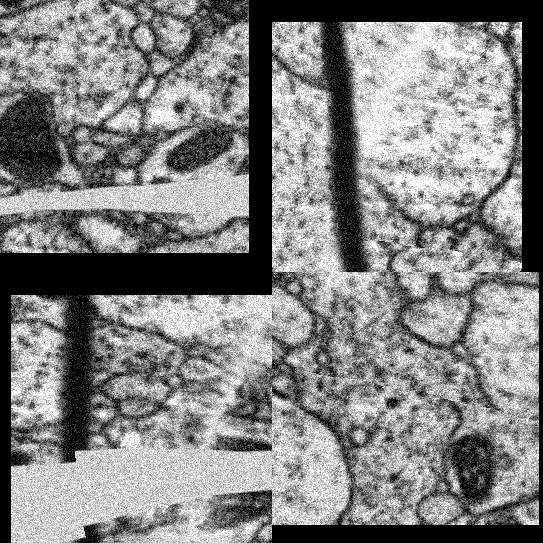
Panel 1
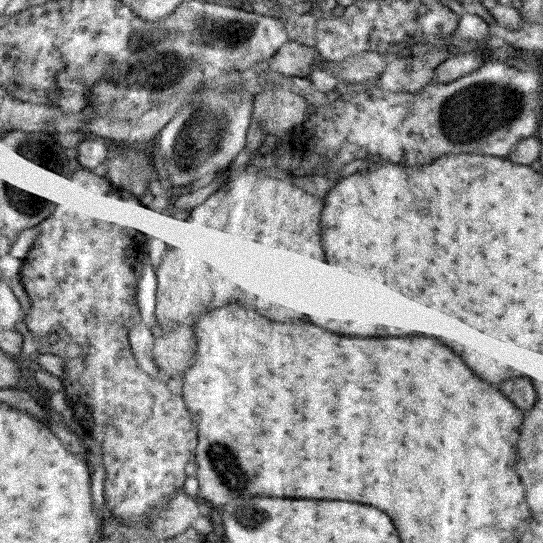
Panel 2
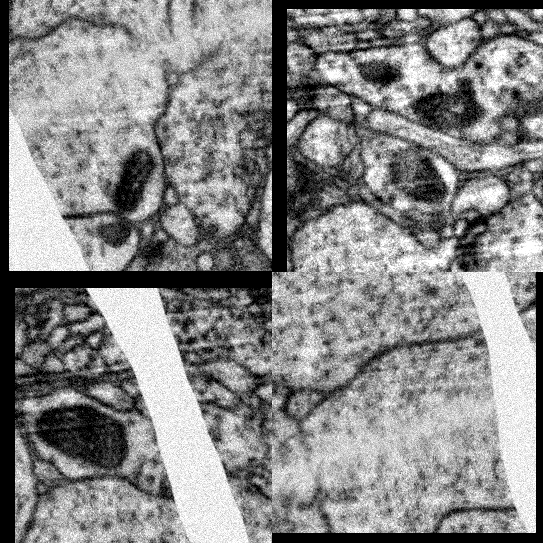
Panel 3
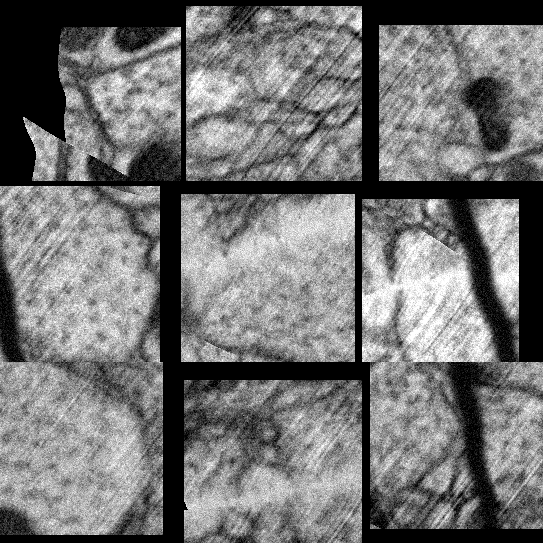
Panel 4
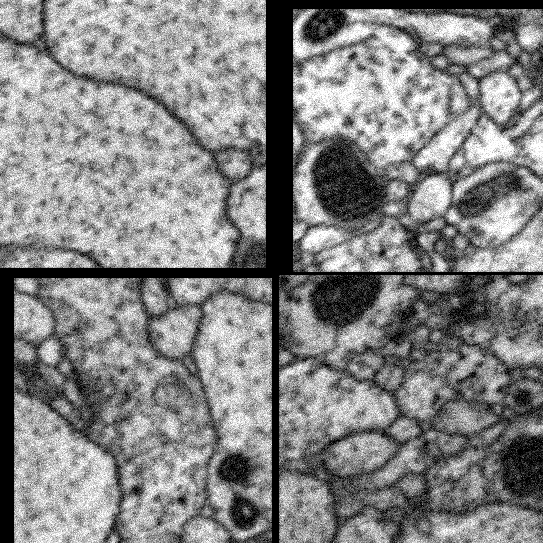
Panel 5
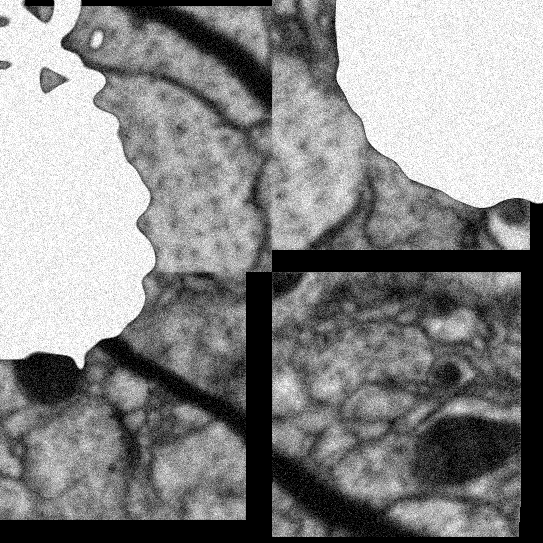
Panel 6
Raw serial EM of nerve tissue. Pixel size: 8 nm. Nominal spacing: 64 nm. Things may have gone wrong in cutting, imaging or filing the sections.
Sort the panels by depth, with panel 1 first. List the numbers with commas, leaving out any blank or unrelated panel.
1, 4, 5, 6, 3, 2

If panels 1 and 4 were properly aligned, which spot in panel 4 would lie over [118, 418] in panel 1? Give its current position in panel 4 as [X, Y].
[318, 132]

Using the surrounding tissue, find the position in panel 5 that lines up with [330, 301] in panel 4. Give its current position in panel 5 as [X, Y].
[221, 62]

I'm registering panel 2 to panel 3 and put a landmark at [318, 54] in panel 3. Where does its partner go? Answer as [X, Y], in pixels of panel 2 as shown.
[292, 23]

